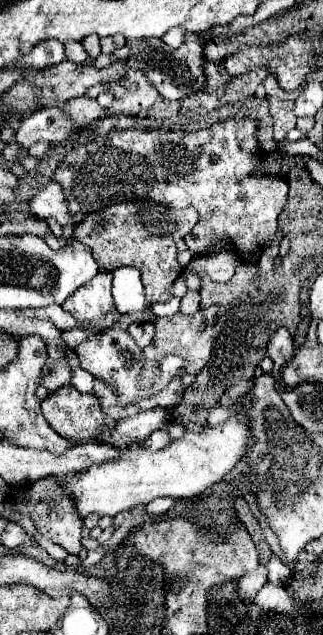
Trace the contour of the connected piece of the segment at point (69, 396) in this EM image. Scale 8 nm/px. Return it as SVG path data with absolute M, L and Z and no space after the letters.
M73 385L61 387L61 389L57 389L55 393L51 393L47 399L43 399L41 407L43 407L43 415L45 415L45 419L49 421L49 425L51 425L61 437L69 439L69 441L75 443L75 445L95 441L95 439L101 435L101 431L105 431L105 429L109 429L109 427L115 425L115 421L101 411L99 401L97 401L95 395L81 393L81 391L77 391Z

